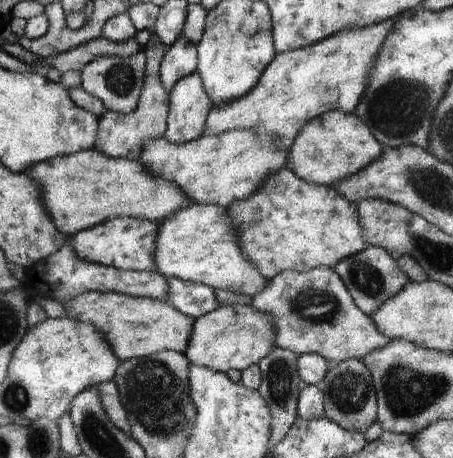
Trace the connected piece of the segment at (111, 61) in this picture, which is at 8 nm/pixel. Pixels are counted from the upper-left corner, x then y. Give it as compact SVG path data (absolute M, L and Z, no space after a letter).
M143 50L128 57L98 56L87 63L81 70L81 87L96 96L108 111L130 114L137 110L140 103L141 91L145 84L145 69L148 61Z

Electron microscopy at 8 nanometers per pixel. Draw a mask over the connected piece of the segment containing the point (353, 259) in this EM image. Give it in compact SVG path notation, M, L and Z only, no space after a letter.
M367 245L358 254L340 260L334 268L334 272L342 277L342 282L349 289L350 296L353 297L357 307L370 317L386 303L386 300L397 296L398 292L401 292L408 283L406 273L402 272L394 257L386 252L385 248L377 246Z

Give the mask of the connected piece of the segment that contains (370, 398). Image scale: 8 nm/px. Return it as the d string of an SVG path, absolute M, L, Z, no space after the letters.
M348 359L331 364L326 376L315 384L324 398L324 414L342 429L365 433L377 422L377 389L372 372L361 360Z

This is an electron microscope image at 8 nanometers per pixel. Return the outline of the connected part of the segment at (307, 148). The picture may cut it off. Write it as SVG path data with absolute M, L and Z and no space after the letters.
M330 108L316 116L298 132L289 152L285 167L293 169L302 180L334 187L342 180L369 167L382 156L384 149L377 137L369 131L369 125L354 113Z

